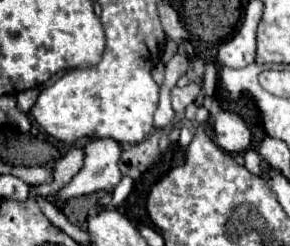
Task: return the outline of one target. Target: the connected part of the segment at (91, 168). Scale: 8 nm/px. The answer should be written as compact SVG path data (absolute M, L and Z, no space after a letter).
M93 139L85 143L85 165L83 169L53 195L53 205L61 207L73 197L83 197L101 189L113 189L121 181L117 167L121 147L113 139Z

